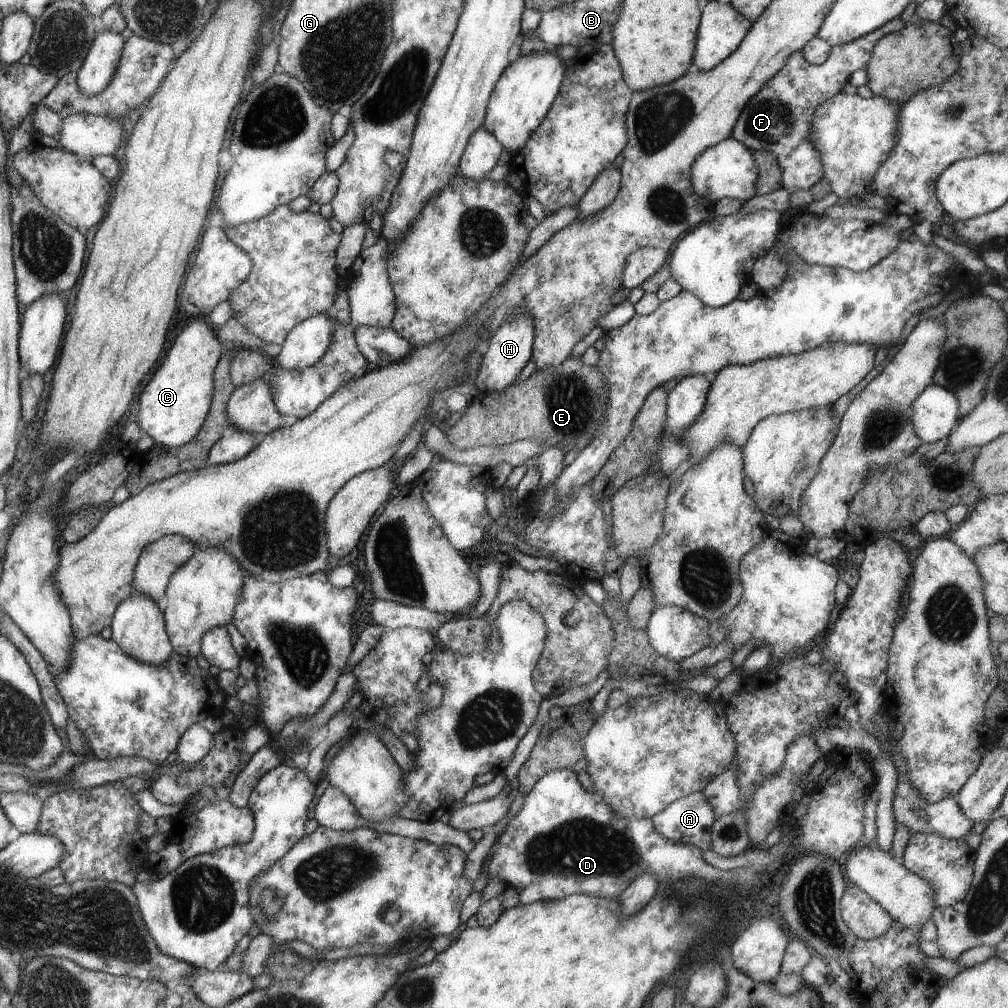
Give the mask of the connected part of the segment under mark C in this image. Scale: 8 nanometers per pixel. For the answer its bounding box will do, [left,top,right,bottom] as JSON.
[138,319,222,447]

